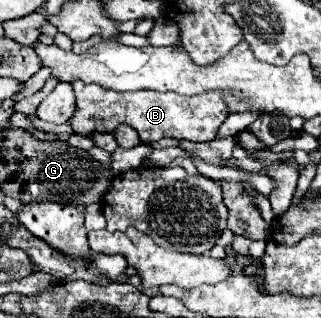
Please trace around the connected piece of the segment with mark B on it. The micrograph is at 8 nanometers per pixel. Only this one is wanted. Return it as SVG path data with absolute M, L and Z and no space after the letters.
M74 80L72 88L76 94L76 110L74 116L68 120L68 124L80 136L114 132L120 124L128 124L140 134L140 138L146 144L158 142L162 138L210 142L214 140L218 126L228 116L226 102L222 100L222 96L218 96L218 92L206 92L200 96L182 96L176 92L152 92L152 90L114 92L102 86L84 84L82 80Z

